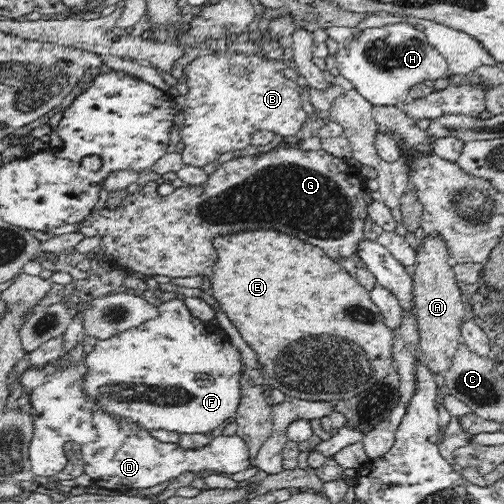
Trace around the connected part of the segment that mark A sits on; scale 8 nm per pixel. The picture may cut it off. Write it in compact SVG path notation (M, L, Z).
M439 234L426 235L417 250L413 278L414 315L419 328L419 360L433 374L445 373L452 366L453 356L461 346L459 326L463 308L461 299L463 293L447 251L447 243Z

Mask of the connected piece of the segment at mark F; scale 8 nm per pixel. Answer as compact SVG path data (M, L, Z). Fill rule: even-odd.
M174 299L167 300L157 306L158 316L152 320L147 320L136 326L136 328L129 328L124 332L118 333L108 340L98 340L93 346L93 350L87 354L84 365L86 365L86 374L84 374L84 382L82 382L85 396L94 402L99 408L106 410L109 414L116 414L122 416L135 424L138 424L144 430L168 430L168 432L178 432L182 434L205 434L210 433L225 420L230 417L235 417L237 409L241 400L241 386L240 380L242 378L245 366L242 364L242 356L238 348L234 347L226 338L210 332L208 328L204 330L204 321L190 313L190 309L186 307L183 300Z

